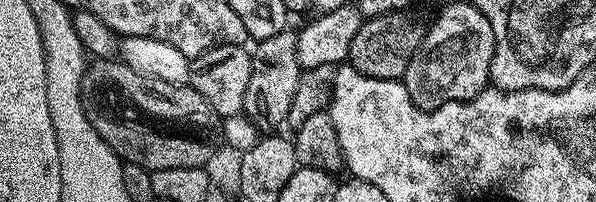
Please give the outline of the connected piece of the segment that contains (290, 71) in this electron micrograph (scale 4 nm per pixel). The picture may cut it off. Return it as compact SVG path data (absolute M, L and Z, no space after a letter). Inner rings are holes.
M286 27L279 35L271 39L256 42L251 49L251 79L247 83L244 112L258 126L285 125L291 111L291 99L295 87L299 87L302 75L299 55L297 54L297 33Z

